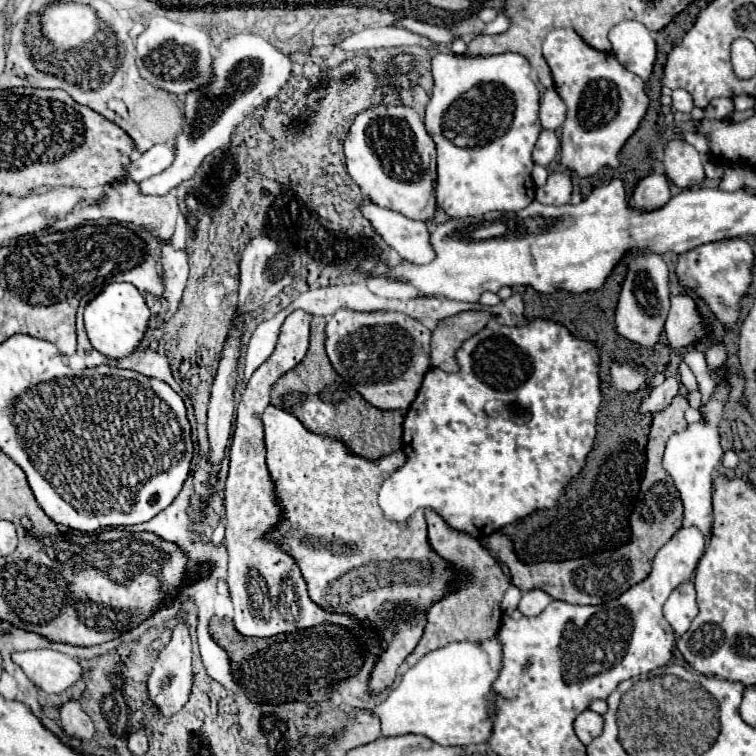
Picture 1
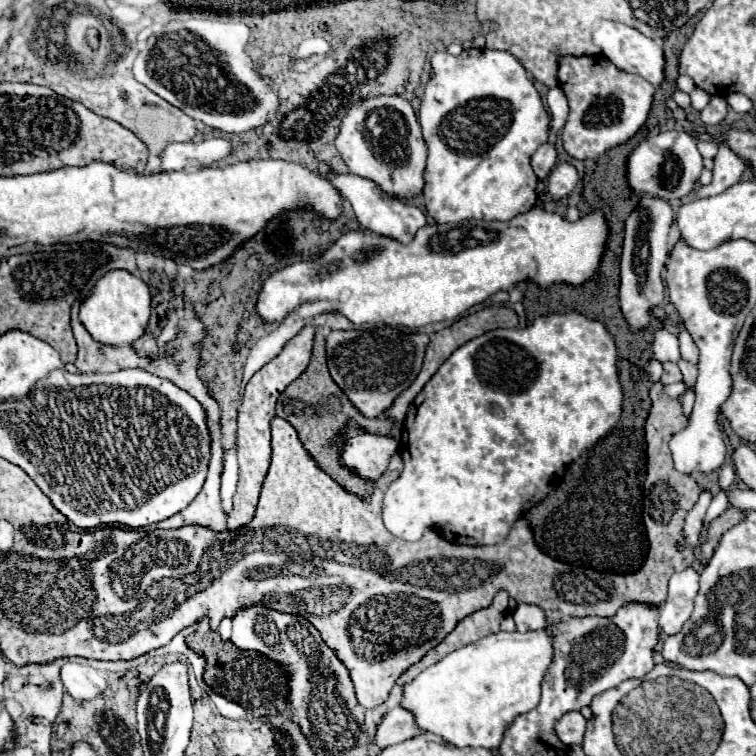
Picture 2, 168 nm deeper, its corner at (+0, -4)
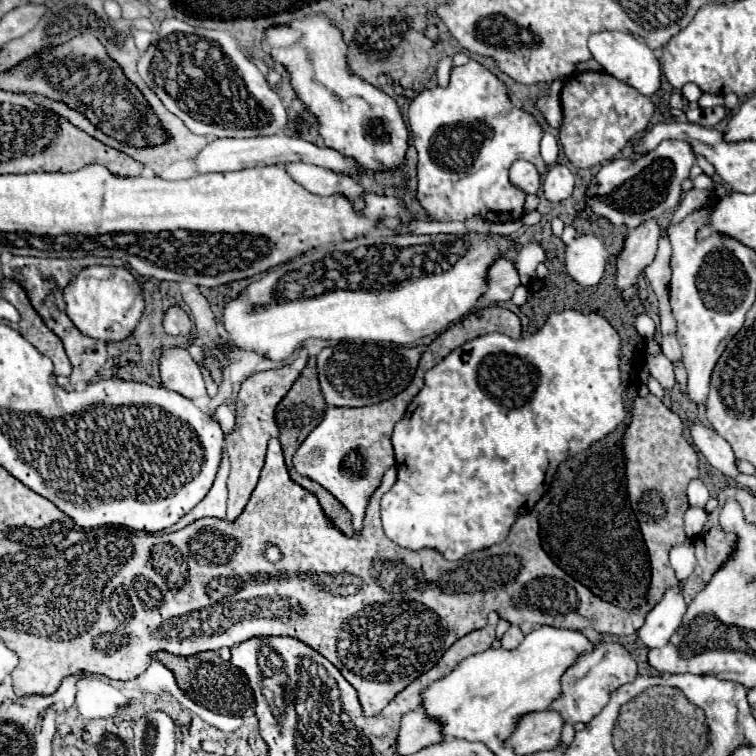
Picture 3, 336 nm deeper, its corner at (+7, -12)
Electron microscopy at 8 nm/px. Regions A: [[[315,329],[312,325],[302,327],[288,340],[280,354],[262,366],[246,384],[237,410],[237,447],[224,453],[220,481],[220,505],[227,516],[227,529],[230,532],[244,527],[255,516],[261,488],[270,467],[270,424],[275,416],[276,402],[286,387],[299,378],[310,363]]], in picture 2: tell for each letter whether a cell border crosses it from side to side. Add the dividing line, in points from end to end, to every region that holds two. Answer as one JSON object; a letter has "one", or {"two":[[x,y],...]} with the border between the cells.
{"A":{"two":[[237,447],[236,458],[239,477],[233,492],[232,509],[228,516]]}}

